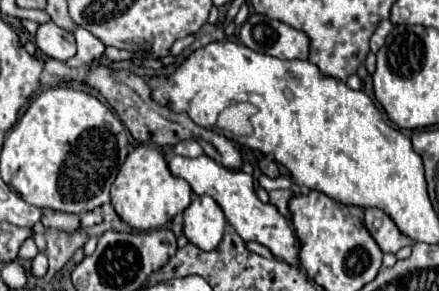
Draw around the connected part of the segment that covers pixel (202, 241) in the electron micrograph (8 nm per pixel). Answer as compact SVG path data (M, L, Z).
M194 196L183 213L183 234L200 250L214 250L224 234L226 216L210 196Z

